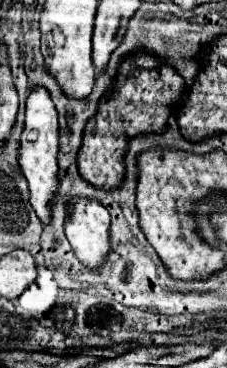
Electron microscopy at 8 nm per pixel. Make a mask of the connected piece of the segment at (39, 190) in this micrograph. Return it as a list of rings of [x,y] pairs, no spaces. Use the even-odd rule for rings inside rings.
[[[31,87],[29,97],[27,97],[27,107],[25,107],[25,127],[21,135],[21,145],[19,145],[19,167],[29,183],[29,193],[31,193],[31,205],[41,219],[41,223],[49,223],[51,211],[49,211],[49,201],[57,193],[57,151],[59,151],[59,123],[57,123],[57,111],[51,101],[51,95],[47,95],[45,87]]]

